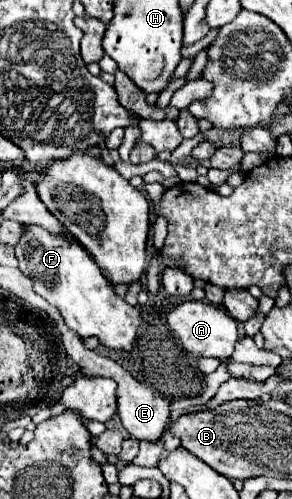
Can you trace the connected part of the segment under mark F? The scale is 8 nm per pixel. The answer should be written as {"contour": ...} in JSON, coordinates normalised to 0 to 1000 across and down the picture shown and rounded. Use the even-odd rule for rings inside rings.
{"contour":[[[99,451],[92,467],[58,487],[65,539],[113,563],[113,583],[140,591],[168,611],[195,615],[223,651],[250,659],[271,675],[332,675],[346,691],[373,699],[449,703],[469,659],[483,651],[483,631],[469,615],[428,607],[408,595],[332,527],[291,507],[264,487],[236,487],[216,475],[188,475],[168,463]]]}

